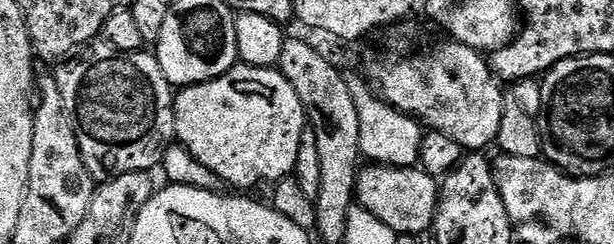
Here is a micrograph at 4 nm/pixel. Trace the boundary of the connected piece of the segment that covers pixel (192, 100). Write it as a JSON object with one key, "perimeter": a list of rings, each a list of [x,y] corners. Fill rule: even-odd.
{"perimeter":[[[239,63],[218,80],[183,87],[174,98],[174,130],[182,147],[204,162],[212,174],[220,177],[223,185],[230,187],[231,184],[234,190],[250,190],[246,188],[254,188],[265,180],[287,179],[296,166],[300,134],[307,126],[306,111],[296,90],[292,90],[277,67],[253,68]]]}

